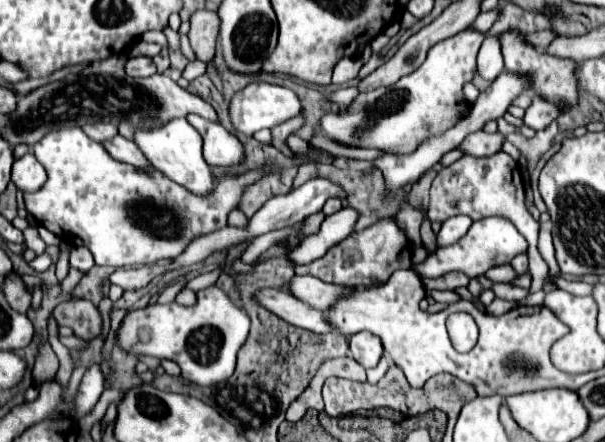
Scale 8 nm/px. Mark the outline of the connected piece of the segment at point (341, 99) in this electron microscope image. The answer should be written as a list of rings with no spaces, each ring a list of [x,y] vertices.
[[[339,88],[339,90],[335,90],[335,92],[333,92],[331,100],[347,106],[347,104],[357,96],[357,94],[359,94],[359,90],[357,90],[357,88]]]

